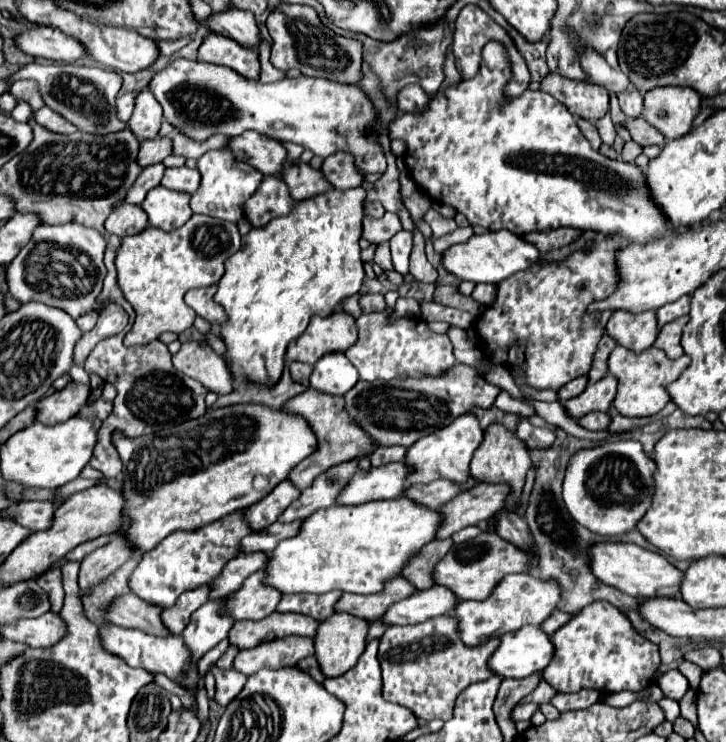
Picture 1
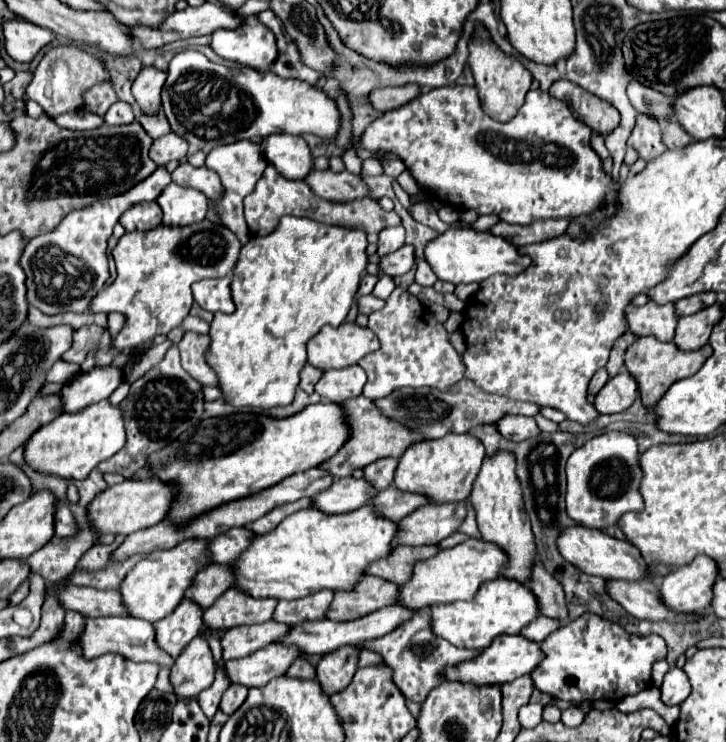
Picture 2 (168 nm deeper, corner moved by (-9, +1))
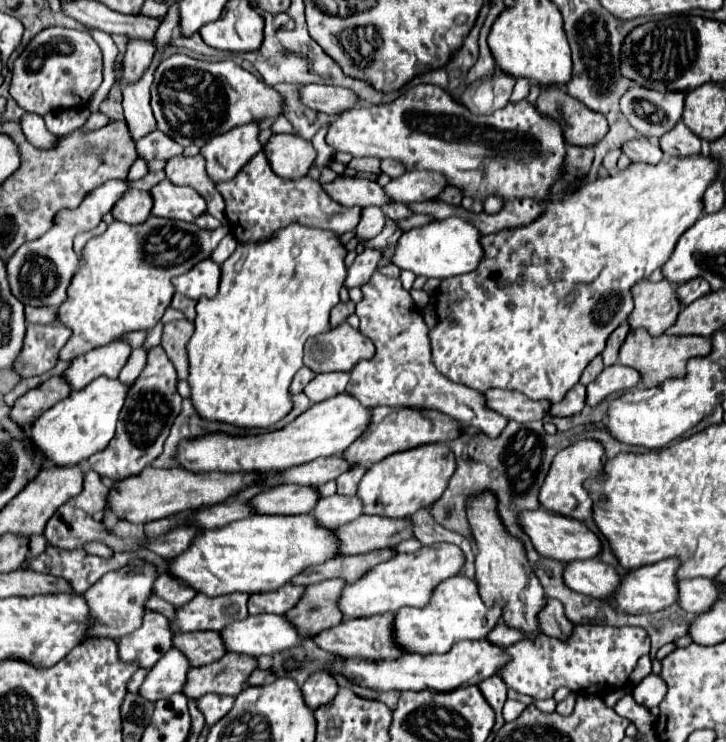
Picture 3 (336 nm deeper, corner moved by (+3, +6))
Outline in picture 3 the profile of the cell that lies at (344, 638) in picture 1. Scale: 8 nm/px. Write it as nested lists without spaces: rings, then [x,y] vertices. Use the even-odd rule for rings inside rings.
[[[316,671],[314,675],[310,675],[306,679],[306,683],[302,685],[302,697],[304,703],[314,711],[326,703],[330,703],[338,693],[338,685],[336,679],[324,671]]]

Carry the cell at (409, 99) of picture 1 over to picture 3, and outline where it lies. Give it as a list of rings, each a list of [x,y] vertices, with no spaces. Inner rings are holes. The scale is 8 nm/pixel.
[[[304,85],[304,87],[300,87],[300,103],[304,103],[306,107],[310,107],[318,113],[336,117],[342,111],[354,107],[358,103],[358,99],[350,89],[344,89],[344,87]]]

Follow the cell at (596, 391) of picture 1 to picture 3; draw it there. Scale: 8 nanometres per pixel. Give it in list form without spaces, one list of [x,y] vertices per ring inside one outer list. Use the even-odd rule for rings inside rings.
[[[610,365],[606,367],[590,385],[588,385],[588,405],[598,405],[604,397],[616,391],[626,391],[632,389],[640,383],[640,373],[636,369],[626,367],[626,365]]]

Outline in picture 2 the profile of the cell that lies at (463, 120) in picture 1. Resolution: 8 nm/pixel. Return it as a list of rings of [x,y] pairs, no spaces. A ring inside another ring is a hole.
[[[444,86],[420,94],[402,108],[384,112],[372,122],[360,138],[366,150],[386,150],[398,154],[412,172],[420,188],[442,204],[458,210],[476,210],[478,214],[494,214],[508,224],[532,224],[548,218],[576,218],[592,214],[602,206],[616,206],[612,176],[604,172],[600,156],[590,146],[592,130],[572,116],[564,100],[552,98],[548,92],[530,90],[524,106],[508,122],[496,122],[484,114],[474,86]]]

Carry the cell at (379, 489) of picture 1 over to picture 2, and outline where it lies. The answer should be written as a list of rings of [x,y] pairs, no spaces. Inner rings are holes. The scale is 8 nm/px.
[[[340,478],[330,488],[322,490],[318,496],[314,496],[314,506],[328,514],[342,514],[358,510],[372,502],[376,496],[376,490],[368,486],[368,480],[364,478]]]

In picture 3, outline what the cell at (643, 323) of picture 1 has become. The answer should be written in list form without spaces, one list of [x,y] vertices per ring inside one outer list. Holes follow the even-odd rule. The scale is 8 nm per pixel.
[[[662,279],[658,283],[640,281],[632,287],[634,309],[628,317],[632,329],[644,327],[650,335],[662,335],[680,313],[680,301],[676,299],[676,285]]]

